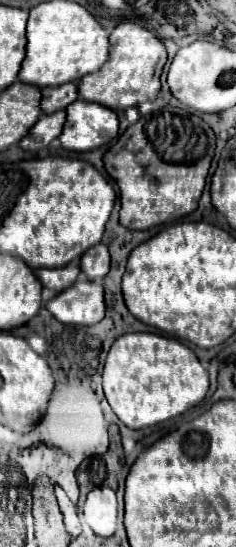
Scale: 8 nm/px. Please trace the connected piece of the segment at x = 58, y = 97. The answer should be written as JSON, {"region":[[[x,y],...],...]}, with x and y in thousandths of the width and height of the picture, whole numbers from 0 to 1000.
{"region":[[[267,152],[250,159],[191,159],[174,163],[174,203],[182,207],[233,207],[275,199],[292,188],[326,181],[326,155],[318,152]]]}

